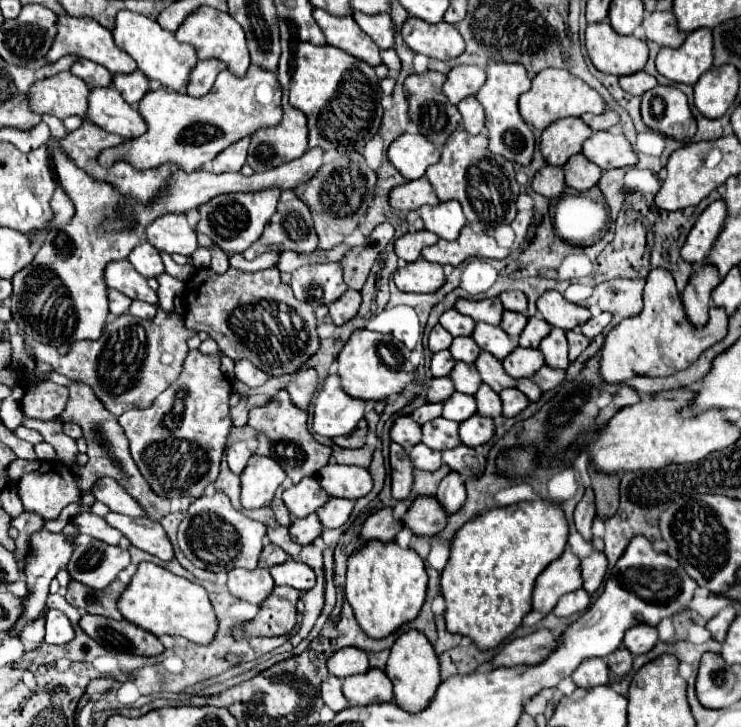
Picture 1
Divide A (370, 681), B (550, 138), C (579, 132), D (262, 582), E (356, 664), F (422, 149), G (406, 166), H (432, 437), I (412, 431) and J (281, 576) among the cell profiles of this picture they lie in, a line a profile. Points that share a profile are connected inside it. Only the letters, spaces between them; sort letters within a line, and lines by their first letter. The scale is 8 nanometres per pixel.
A
B C
D
E
F G
H
I
J

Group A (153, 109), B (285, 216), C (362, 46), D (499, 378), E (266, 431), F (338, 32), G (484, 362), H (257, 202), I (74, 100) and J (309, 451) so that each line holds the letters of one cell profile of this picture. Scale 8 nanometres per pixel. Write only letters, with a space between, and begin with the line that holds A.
A
B
C F
D G
E J
H
I

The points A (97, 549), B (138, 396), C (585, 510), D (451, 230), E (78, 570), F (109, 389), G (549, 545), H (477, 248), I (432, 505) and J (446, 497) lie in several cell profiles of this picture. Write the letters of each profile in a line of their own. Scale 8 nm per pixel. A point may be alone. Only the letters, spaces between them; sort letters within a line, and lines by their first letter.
A E
B F
C
D
G
H
I
J

